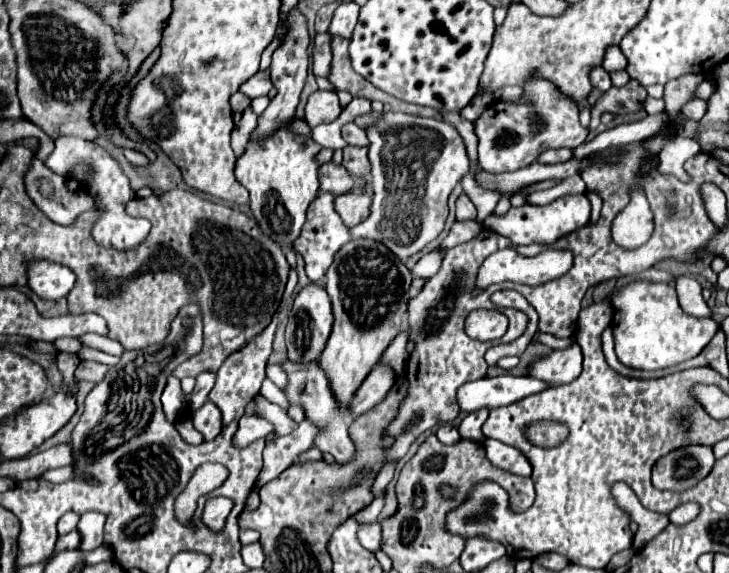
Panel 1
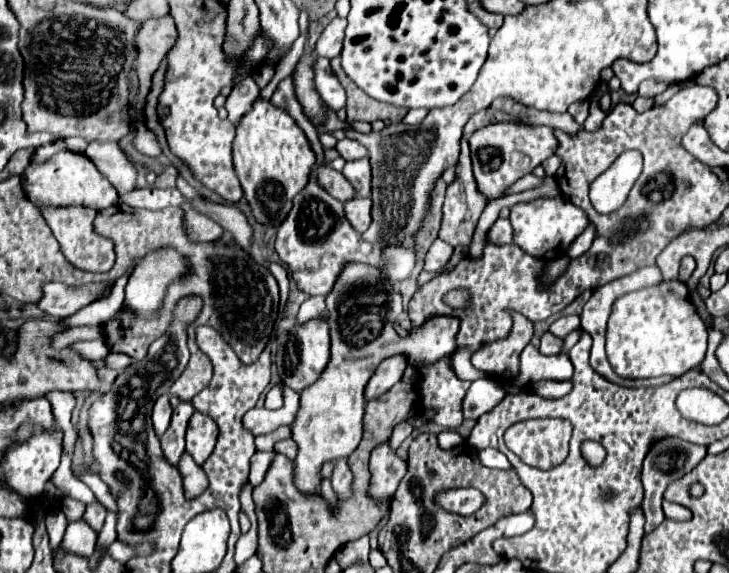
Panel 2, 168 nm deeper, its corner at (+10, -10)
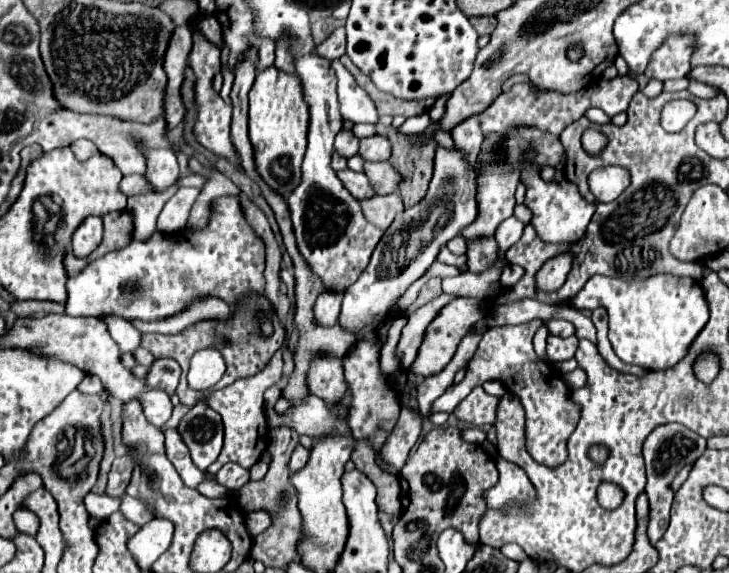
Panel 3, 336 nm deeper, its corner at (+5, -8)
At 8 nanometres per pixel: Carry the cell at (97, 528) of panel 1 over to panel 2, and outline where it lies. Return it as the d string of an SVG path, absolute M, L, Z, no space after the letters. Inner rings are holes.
M94 502L92 506L86 508L82 520L88 522L88 526L94 530L94 532L100 532L102 526L104 526L104 518L106 518L106 508L100 504L100 502Z

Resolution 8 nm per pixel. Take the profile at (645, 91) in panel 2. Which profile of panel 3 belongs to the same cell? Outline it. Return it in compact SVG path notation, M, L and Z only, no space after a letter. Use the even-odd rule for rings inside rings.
M669 34L665 42L653 52L645 76L655 80L685 78L691 70L691 56L697 50L693 34Z

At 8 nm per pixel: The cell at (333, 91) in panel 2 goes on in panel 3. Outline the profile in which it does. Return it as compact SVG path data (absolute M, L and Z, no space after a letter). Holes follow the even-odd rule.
M333 60L333 70L337 72L337 94L339 94L339 104L341 104L341 114L345 120L351 120L355 124L359 122L369 122L369 124L377 124L379 114L377 114L377 106L371 100L371 96L361 88L357 90L355 78L351 76L351 72L345 70L345 66L339 60Z

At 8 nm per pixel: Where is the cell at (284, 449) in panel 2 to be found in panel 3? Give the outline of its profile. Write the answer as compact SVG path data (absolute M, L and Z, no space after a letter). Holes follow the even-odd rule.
M299 444L299 446L293 450L293 456L291 456L291 460L289 460L289 470L291 470L291 474L299 472L299 470L307 464L307 460L309 460L309 452Z

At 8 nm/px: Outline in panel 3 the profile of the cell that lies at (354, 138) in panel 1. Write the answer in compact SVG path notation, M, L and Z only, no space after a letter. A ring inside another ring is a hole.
M385 136L363 138L363 140L361 140L359 154L361 154L365 160L371 160L371 162L389 160L389 156L391 156L391 142L389 142L389 138L385 138Z

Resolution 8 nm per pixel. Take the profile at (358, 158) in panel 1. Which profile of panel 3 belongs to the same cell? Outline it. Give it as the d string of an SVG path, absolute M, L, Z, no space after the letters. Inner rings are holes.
M365 162L365 172L377 194L391 194L403 182L403 176L389 162Z

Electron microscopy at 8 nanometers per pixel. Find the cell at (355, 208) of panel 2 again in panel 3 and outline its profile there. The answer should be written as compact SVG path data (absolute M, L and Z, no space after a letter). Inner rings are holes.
M393 192L387 196L373 196L369 200L363 200L361 206L363 206L365 218L383 230L387 230L395 220L395 216L403 212L403 202L399 192Z

